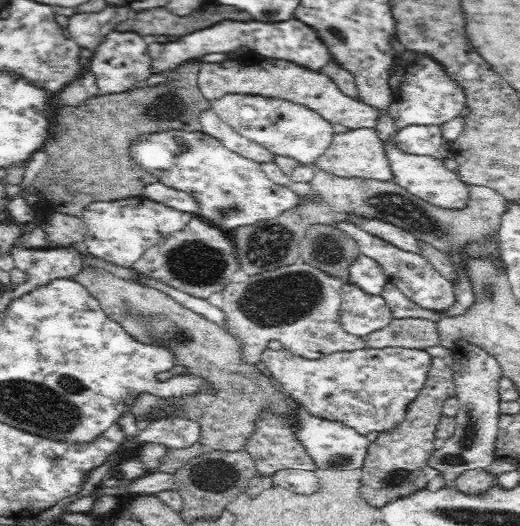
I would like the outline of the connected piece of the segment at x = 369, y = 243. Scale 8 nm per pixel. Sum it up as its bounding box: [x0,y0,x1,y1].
[329,220,454,313]

